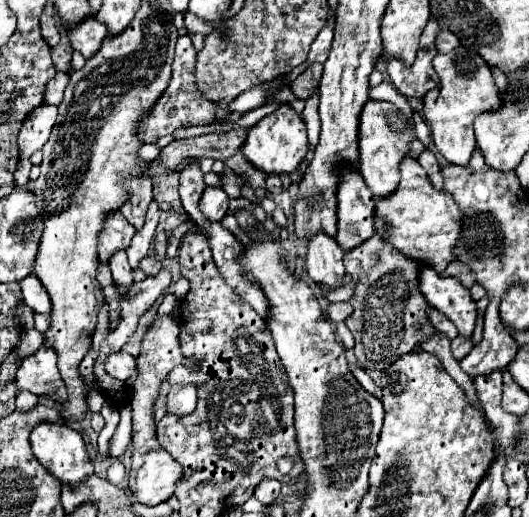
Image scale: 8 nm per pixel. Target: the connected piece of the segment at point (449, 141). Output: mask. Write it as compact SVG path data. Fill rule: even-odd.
M457 47L453 53L437 55L433 59L433 69L439 75L439 97L423 99L423 115L437 151L453 165L467 165L475 149L473 119L489 109L497 109L501 105L501 91L493 83L489 65L485 65L481 55L465 51L465 47Z

